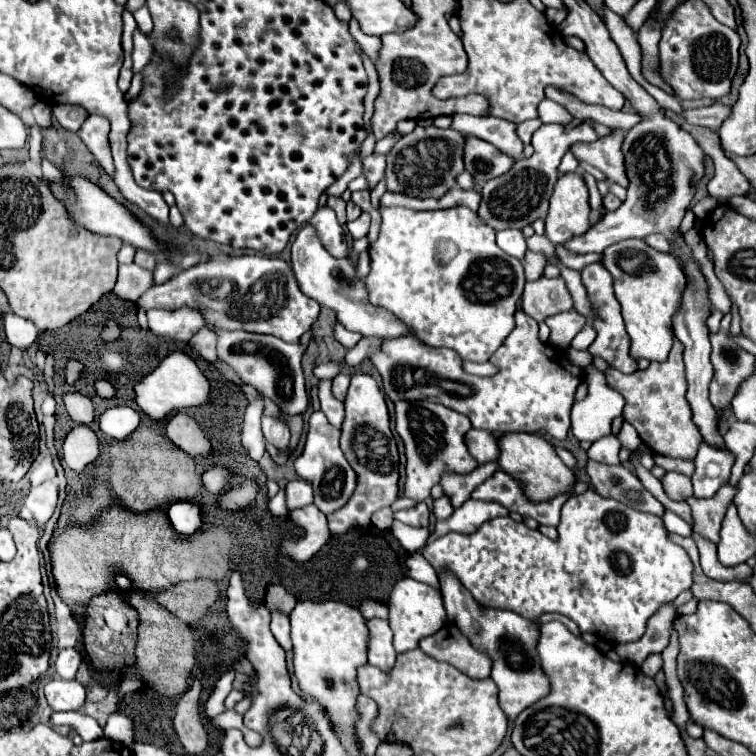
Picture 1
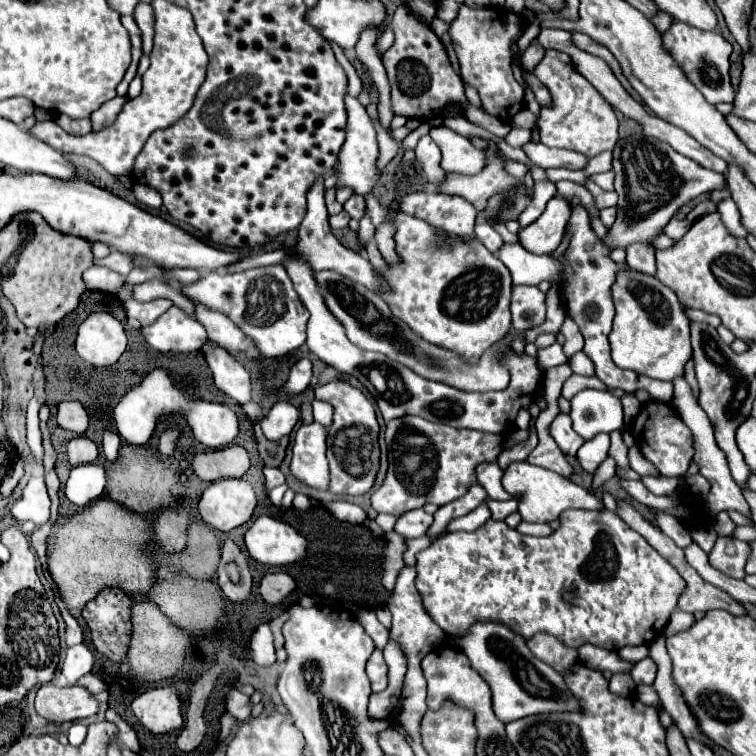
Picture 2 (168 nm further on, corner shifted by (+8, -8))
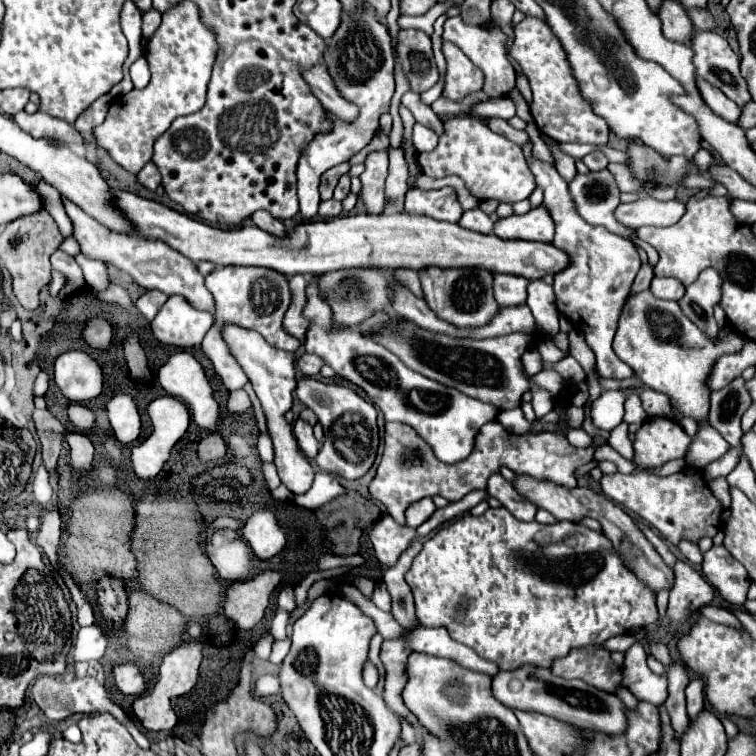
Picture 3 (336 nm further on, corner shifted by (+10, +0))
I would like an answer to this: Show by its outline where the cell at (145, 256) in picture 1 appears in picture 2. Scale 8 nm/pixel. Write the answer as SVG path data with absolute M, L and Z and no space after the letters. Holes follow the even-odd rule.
M112 251L110 255L106 255L104 259L96 259L94 257L94 265L102 265L102 267L108 267L120 275L128 275L132 271L132 263L128 261L128 257L124 257L124 253L120 251Z

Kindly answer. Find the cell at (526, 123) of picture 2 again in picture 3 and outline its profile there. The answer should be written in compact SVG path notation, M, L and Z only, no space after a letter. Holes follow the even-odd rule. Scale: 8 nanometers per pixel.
M516 72L516 87L518 87L518 90L520 93L522 93L522 96L526 100L528 104L532 101L532 92L529 85L528 79L520 73Z

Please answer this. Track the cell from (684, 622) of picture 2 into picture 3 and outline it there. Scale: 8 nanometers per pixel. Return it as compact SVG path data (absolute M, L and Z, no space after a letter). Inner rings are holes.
M707 605L694 611L693 615L696 616L700 613L716 623L730 625L730 627L742 627L742 625L740 625L740 621L738 621L730 611L723 607Z

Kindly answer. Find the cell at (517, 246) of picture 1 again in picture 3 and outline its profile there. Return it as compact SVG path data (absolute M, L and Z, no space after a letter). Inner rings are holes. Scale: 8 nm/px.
M472 209L472 211L466 211L462 215L462 221L458 223L470 231L478 231L478 233L492 233L494 229L494 223L490 221L490 217L482 211L482 209Z

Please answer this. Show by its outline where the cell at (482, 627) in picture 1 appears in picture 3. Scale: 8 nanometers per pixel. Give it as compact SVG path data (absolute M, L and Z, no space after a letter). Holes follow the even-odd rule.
M522 665L512 671L498 669L492 677L492 695L506 705L508 709L516 711L536 711L544 713L562 721L570 721L574 725L582 725L586 729L604 731L604 733L622 733L626 727L624 723L624 709L626 705L612 693L600 691L580 679L564 679L552 675L550 669L542 669L536 665Z

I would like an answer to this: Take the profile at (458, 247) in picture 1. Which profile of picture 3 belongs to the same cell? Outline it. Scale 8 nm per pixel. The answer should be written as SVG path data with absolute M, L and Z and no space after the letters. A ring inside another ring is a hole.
M424 267L420 269L420 283L428 307L442 321L448 321L458 329L478 329L498 313L498 301L494 299L494 273L486 269Z

